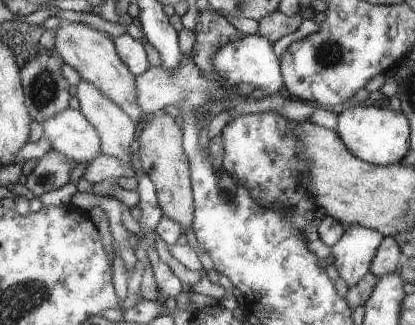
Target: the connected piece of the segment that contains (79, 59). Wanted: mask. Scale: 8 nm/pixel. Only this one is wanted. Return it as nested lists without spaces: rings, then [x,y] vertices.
[[[63,21],[56,29],[55,45],[60,58],[76,69],[80,79],[95,85],[101,93],[107,95],[118,107],[125,111],[134,122],[142,121],[143,114],[136,105],[135,76],[133,76],[117,54],[112,39],[103,32],[81,22]]]

